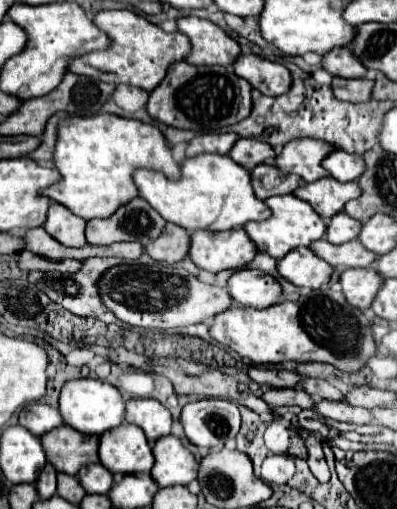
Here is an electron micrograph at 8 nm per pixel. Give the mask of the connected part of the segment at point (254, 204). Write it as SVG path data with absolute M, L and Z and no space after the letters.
M198 155L190 157L182 163L182 177L180 181L168 181L162 173L156 171L142 171L138 169L134 173L134 181L140 189L140 197L146 199L168 223L184 227L188 233L194 233L198 229L204 231L228 231L236 227L244 227L248 221L264 221L272 213L268 205L254 195L252 183L250 183L250 171L246 171L242 165L232 161L228 155Z

